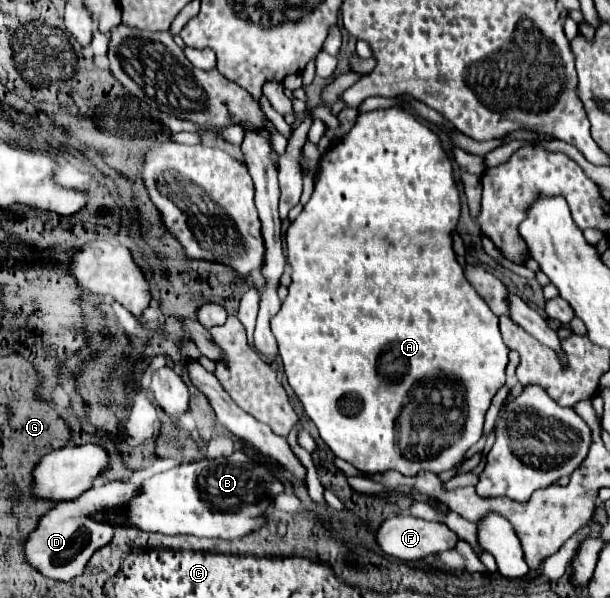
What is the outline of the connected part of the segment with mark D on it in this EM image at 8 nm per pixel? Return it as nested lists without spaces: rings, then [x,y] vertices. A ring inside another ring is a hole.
[[[106,480],[106,482],[98,482],[94,488],[90,488],[86,494],[82,494],[76,500],[56,502],[48,510],[48,514],[42,516],[36,530],[30,532],[30,536],[24,544],[26,560],[30,562],[30,566],[34,566],[38,572],[42,572],[48,578],[64,580],[64,582],[74,580],[76,576],[80,576],[84,572],[90,556],[98,548],[106,546],[112,540],[114,530],[118,528],[116,524],[96,520],[94,516],[104,510],[110,510],[114,514],[124,514],[130,498],[136,498],[138,494],[142,494],[142,488],[132,482]]]

